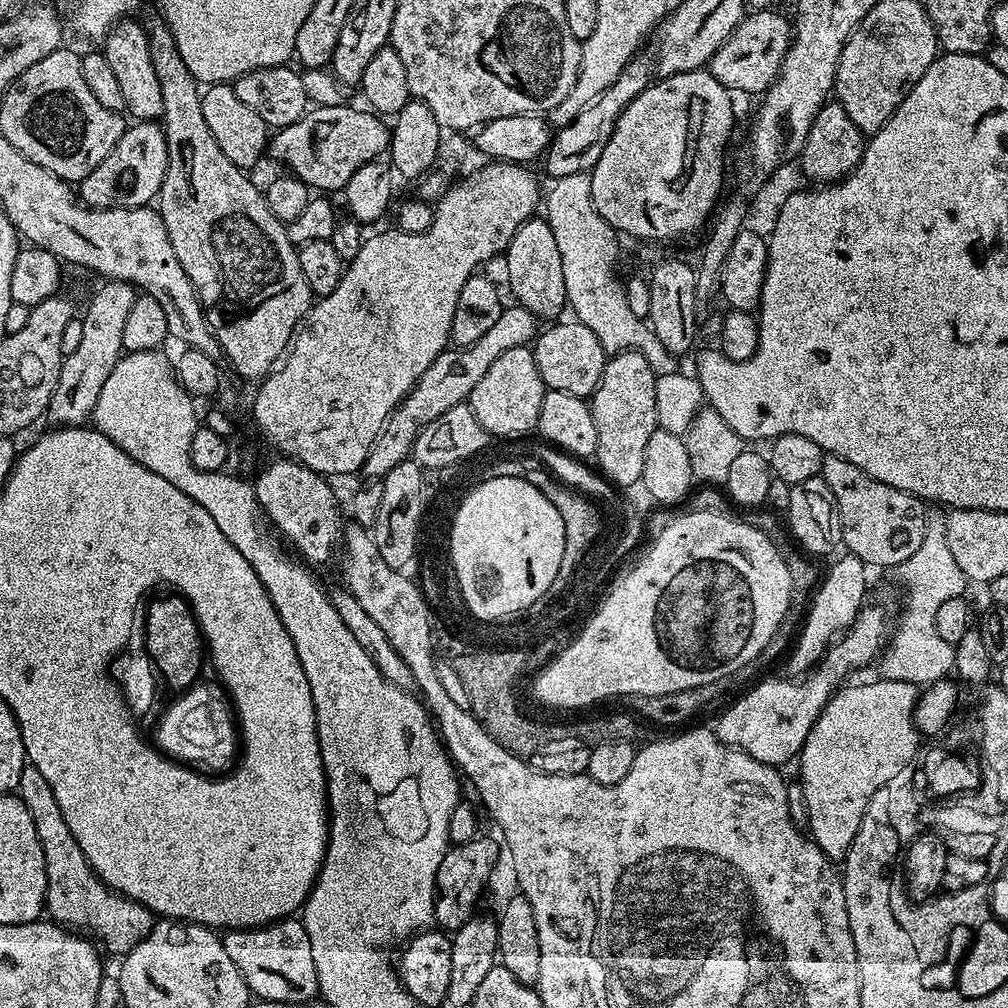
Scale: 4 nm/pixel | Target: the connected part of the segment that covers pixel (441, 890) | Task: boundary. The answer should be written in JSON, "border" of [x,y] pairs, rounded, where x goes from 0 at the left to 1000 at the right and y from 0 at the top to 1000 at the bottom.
{"border":[[[477,827],[471,833],[461,837],[448,837],[444,846],[438,851],[438,859],[435,859],[432,916],[441,926],[453,925],[470,908],[471,901],[468,900],[471,899],[472,892],[479,887],[480,880],[483,879],[484,872],[487,871],[488,864],[491,863],[492,856],[496,853],[496,845],[498,849],[497,838],[483,833],[482,829]]]}

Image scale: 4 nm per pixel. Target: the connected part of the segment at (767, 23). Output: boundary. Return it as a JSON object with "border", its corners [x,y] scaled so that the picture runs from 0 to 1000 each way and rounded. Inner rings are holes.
{"border":[[[746,10],[739,15],[738,21],[720,38],[716,47],[702,61],[701,70],[706,72],[716,85],[727,92],[751,91],[757,93],[770,80],[776,62],[786,44],[788,24],[769,10]]]}

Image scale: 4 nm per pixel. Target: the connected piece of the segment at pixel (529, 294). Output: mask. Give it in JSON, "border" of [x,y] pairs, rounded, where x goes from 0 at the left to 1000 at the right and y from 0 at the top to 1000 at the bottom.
{"border":[[[529,216],[523,218],[504,241],[504,282],[508,285],[508,294],[515,305],[527,310],[537,318],[544,319],[556,309],[561,309],[562,279],[558,277],[558,252],[554,252],[554,240],[550,228],[546,228],[543,217]]]}

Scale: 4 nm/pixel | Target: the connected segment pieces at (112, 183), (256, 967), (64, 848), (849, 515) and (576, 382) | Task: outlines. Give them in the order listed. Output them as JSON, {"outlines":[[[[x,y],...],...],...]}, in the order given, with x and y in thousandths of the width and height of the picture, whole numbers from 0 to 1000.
{"outlines":[[[[155,121],[132,122],[124,126],[121,137],[117,137],[113,149],[105,153],[103,160],[78,180],[78,197],[88,206],[144,205],[159,191],[161,177],[165,177],[166,160],[167,146],[162,126]]],[[[283,911],[273,917],[263,917],[261,921],[232,921],[223,924],[220,932],[224,946],[228,946],[228,954],[236,958],[236,966],[240,966],[251,989],[268,994],[284,994],[287,998],[301,998],[306,992],[314,991],[317,982],[315,962],[312,958],[312,946],[308,946],[308,930],[304,928],[301,912]]],[[[25,760],[22,772],[18,772],[15,789],[20,791],[26,804],[30,804],[34,823],[38,823],[38,835],[46,855],[44,900],[47,908],[68,923],[86,927],[104,945],[126,946],[130,940],[137,938],[137,935],[141,935],[150,923],[153,907],[145,899],[112,885],[99,874],[89,855],[85,855],[85,847],[81,847],[81,841],[73,835],[73,827],[69,827],[69,819],[65,819],[65,812],[62,812],[62,804],[58,804],[50,776],[46,776],[36,762]]],[[[818,451],[813,471],[816,472],[819,482],[823,482],[823,490],[827,490],[836,543],[857,561],[885,565],[915,542],[915,530],[919,530],[921,517],[918,497],[899,486],[863,474],[863,470],[851,466],[851,462],[834,452]]],[[[556,319],[545,320],[541,324],[545,325],[541,329],[539,326],[527,342],[530,359],[534,363],[534,371],[538,371],[541,386],[580,395],[586,394],[595,382],[597,367],[601,360],[601,350],[597,339],[593,339],[593,335],[589,331],[589,327],[585,327],[585,323],[574,319],[552,320]]]]}

